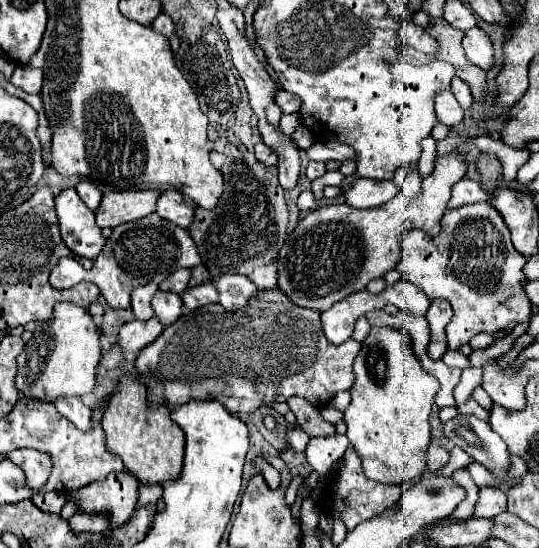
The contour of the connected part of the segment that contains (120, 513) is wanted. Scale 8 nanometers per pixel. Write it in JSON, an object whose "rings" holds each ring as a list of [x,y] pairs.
{"rings":[[[130,472],[112,474],[112,478],[72,492],[68,500],[78,502],[82,512],[108,510],[112,526],[120,526],[130,518],[130,514],[134,514],[138,502],[138,480]]]}

